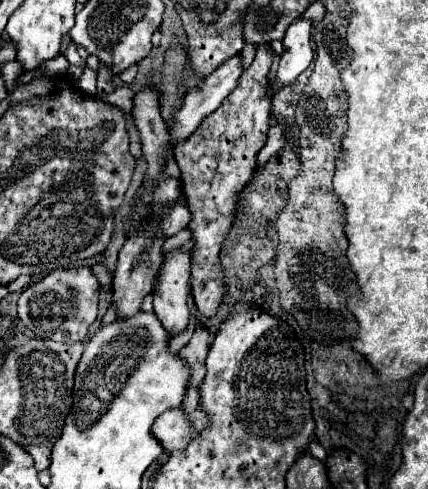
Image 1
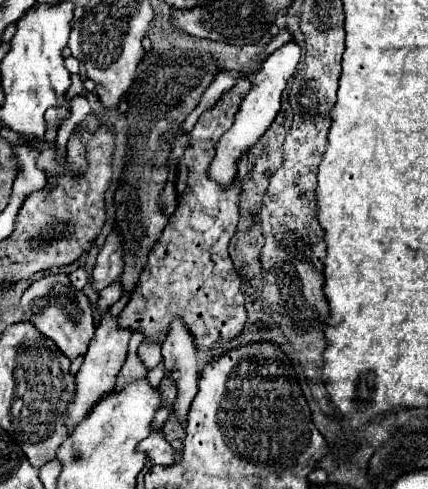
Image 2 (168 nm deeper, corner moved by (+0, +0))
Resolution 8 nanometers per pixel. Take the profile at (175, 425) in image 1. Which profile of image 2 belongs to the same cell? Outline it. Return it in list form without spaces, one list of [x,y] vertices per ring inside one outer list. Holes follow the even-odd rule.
[[[161,429],[151,431],[149,437],[145,437],[139,443],[139,449],[143,449],[149,455],[149,461],[153,465],[173,465],[175,463],[175,449],[171,447],[171,443],[165,439]]]

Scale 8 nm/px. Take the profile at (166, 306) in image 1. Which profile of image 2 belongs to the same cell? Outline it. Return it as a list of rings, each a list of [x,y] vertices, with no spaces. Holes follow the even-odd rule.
[[[175,317],[169,323],[169,331],[163,341],[163,359],[165,359],[167,373],[177,381],[177,387],[179,387],[175,415],[183,421],[187,417],[189,405],[197,393],[199,369],[195,363],[193,335],[179,317]]]

